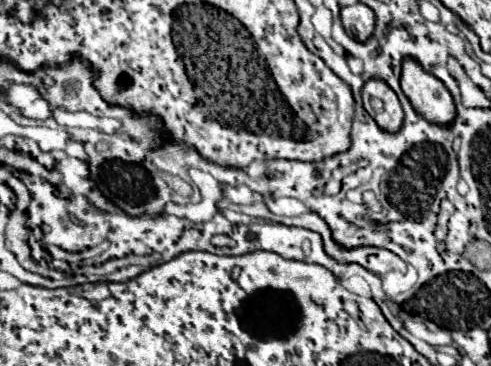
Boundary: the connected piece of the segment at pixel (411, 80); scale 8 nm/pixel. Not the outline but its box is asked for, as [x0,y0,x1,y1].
[400,58,456,126]

